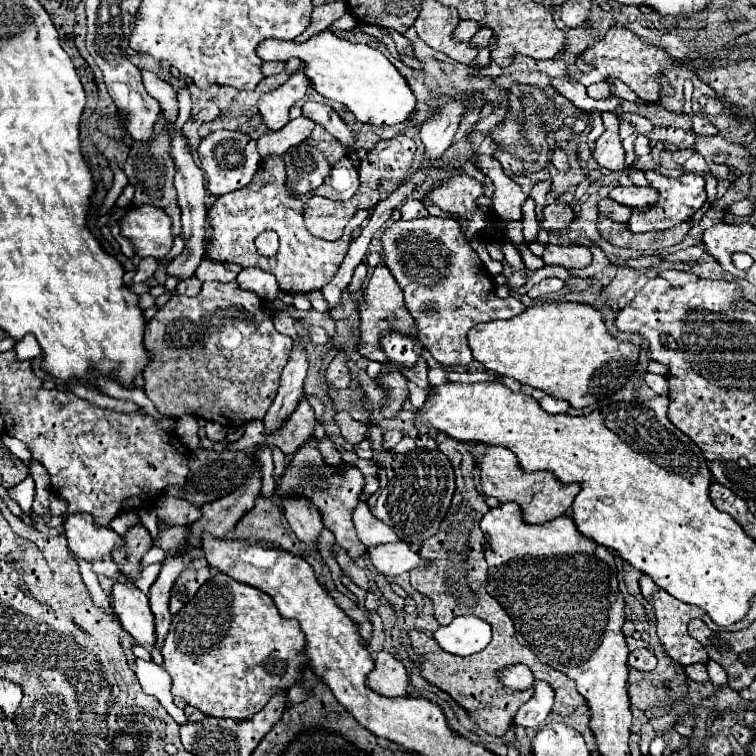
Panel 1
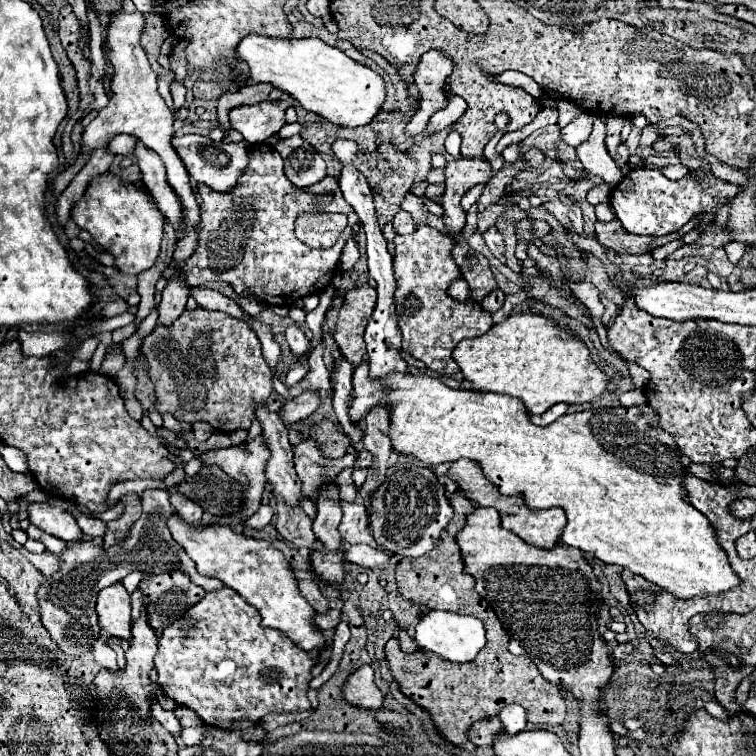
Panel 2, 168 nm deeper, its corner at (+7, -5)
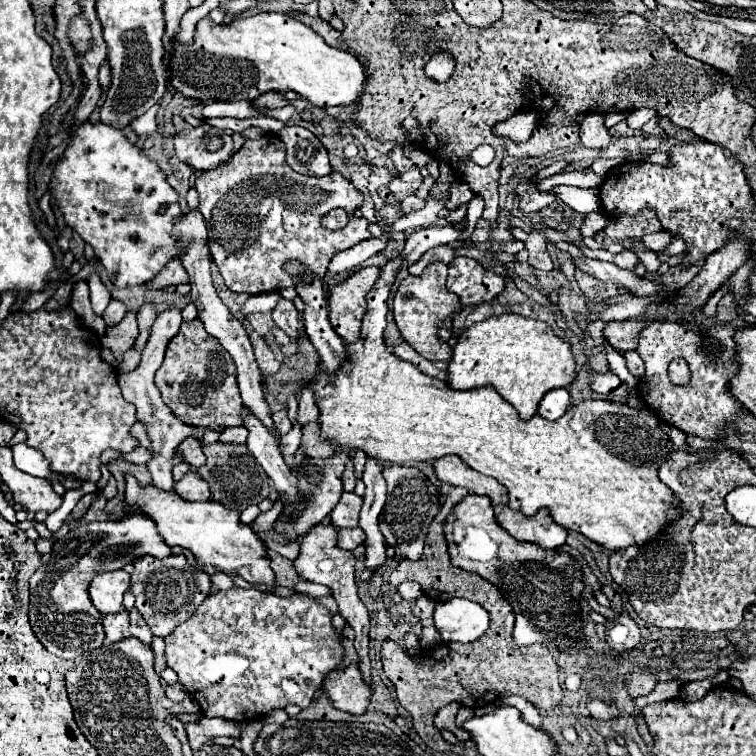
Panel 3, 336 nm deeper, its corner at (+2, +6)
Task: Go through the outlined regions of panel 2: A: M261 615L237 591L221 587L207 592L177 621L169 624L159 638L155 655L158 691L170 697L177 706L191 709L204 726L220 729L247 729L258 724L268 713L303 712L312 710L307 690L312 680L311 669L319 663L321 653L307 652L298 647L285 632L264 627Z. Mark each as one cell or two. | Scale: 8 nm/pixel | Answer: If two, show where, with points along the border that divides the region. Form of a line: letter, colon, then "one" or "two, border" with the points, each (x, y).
A: one

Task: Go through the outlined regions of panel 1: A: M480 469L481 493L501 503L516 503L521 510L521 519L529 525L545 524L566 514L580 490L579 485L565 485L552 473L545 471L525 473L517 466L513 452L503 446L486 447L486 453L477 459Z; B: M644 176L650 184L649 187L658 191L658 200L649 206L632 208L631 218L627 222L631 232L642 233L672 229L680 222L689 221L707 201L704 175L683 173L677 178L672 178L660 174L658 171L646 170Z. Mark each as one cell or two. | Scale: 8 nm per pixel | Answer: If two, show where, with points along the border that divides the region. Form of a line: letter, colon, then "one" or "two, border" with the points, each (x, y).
A: one
B: one

